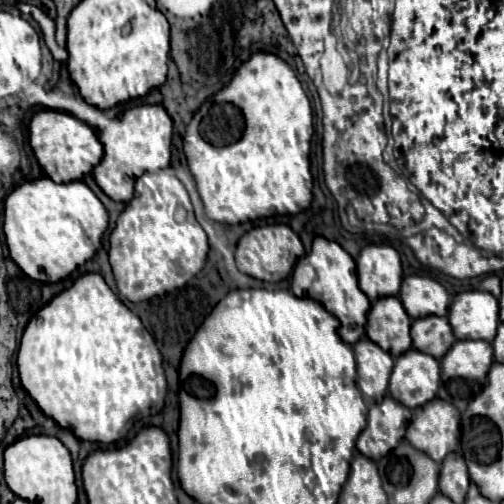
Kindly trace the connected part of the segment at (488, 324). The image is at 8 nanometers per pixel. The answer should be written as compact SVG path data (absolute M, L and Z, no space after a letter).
M481 290L463 292L453 300L447 318L451 322L451 328L455 330L455 338L459 338L459 340L487 338L487 342L493 342L497 336L497 326L499 326L499 300L493 294L487 294Z

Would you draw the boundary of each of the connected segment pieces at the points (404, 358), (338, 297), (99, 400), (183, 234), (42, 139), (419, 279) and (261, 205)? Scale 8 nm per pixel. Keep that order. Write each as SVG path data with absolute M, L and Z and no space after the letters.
M415 348L395 360L389 394L407 408L419 408L437 396L441 382L441 364L437 358Z
M319 236L313 240L311 254L307 254L305 258L301 258L297 262L297 266L293 270L293 278L291 278L293 294L299 298L309 296L309 298L317 300L319 304L323 304L325 310L331 312L339 320L341 340L351 346L365 336L367 314L371 308L369 298L363 294L363 290L357 284L355 268L357 268L355 260L337 242L329 242Z
M85 274L71 288L55 296L25 328L17 354L19 378L23 388L61 428L71 430L79 440L113 444L125 438L135 416L155 416L165 406L167 380L163 356L145 330L137 314L133 314L105 284L101 274Z
M147 172L135 182L135 198L121 212L111 232L109 262L119 294L131 302L151 300L185 286L205 266L209 240L193 216L189 194L179 178Z
M41 110L31 118L29 144L37 156L39 166L53 182L59 182L59 184L81 180L103 158L103 146L97 134L93 132L93 128L81 122L79 118L59 110Z
M407 276L399 300L411 318L445 316L451 304L445 288L427 276Z
M253 54L235 72L233 80L203 102L187 126L183 152L195 176L205 214L223 224L241 224L267 216L291 216L307 210L313 202L313 178L309 150L313 136L313 112L295 72L275 54Z

